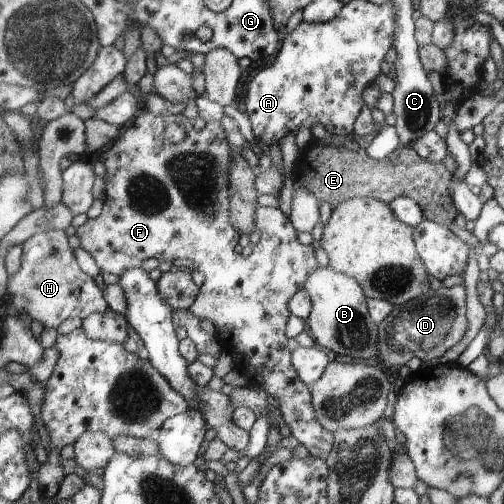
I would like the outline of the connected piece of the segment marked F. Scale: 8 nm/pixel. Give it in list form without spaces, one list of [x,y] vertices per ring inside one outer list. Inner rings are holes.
[[[146,112],[144,116],[136,115],[127,126],[122,128],[121,135],[116,139],[116,144],[112,144],[106,152],[100,153],[100,161],[104,162],[106,167],[106,190],[105,200],[103,201],[103,209],[101,214],[93,219],[88,219],[84,224],[75,228],[75,235],[80,239],[80,249],[86,249],[86,252],[94,258],[98,268],[101,272],[110,272],[120,276],[124,271],[131,268],[138,268],[142,262],[147,258],[156,258],[159,262],[173,261],[179,258],[186,260],[192,260],[194,269],[199,270],[204,274],[205,281],[199,288],[198,296],[194,304],[190,305],[186,314],[192,313],[196,318],[200,320],[210,319],[216,328],[216,335],[223,338],[224,343],[230,349],[232,356],[238,359],[237,368],[242,380],[246,380],[247,384],[258,384],[261,390],[264,391],[269,397],[275,398],[279,403],[279,411],[282,413],[283,419],[290,427],[291,435],[298,440],[300,444],[308,449],[310,456],[315,459],[325,458],[330,454],[331,446],[333,443],[333,433],[327,431],[316,418],[314,407],[311,403],[311,389],[310,386],[305,385],[299,378],[296,369],[292,366],[291,351],[288,349],[287,336],[285,328],[289,319],[290,311],[288,310],[288,301],[296,292],[303,288],[307,278],[319,267],[316,262],[315,245],[302,245],[298,243],[298,232],[292,226],[289,218],[285,216],[285,213],[280,211],[280,208],[259,206],[256,209],[254,216],[254,223],[256,228],[261,232],[259,242],[252,247],[252,252],[248,257],[242,257],[240,252],[234,252],[234,246],[236,246],[236,240],[238,240],[238,234],[236,234],[236,228],[232,228],[232,222],[229,220],[229,200],[231,192],[229,191],[229,172],[231,163],[233,162],[232,146],[226,140],[226,134],[222,129],[220,121],[211,121],[210,123],[203,123],[201,119],[194,122],[184,115],[155,115],[153,112]],[[168,124],[178,124],[182,128],[187,128],[188,132],[197,131],[200,136],[186,136],[186,142],[184,144],[166,144],[164,142],[164,128],[168,128]]]

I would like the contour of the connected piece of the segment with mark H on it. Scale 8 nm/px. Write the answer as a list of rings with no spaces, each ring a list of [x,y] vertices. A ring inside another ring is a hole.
[[[58,229],[31,236],[21,244],[24,249],[21,267],[7,282],[7,294],[12,306],[19,314],[28,314],[32,321],[41,322],[44,328],[56,329],[67,318],[84,320],[94,313],[110,310],[104,291],[98,288],[94,277],[82,272],[78,266],[68,237]]]

